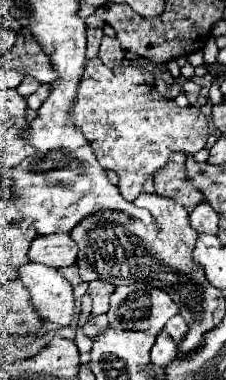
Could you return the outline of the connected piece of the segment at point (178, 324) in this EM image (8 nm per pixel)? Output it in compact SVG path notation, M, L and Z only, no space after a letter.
M175 315L173 319L169 319L169 321L167 321L165 329L167 329L167 333L173 337L173 341L179 345L179 343L181 343L181 339L185 337L185 331L187 331L187 323L181 319L181 315Z

